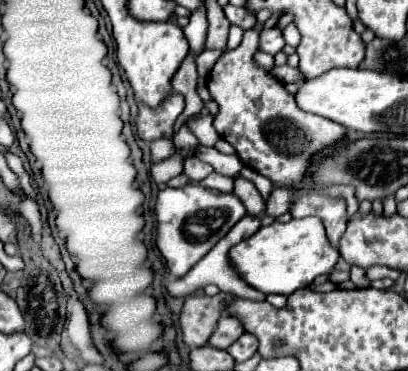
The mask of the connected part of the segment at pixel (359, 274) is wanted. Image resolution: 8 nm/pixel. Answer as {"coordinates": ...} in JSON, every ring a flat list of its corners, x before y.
{"coordinates":[[352,266,350,280,357,288,370,287,371,285,371,282,365,277,365,270,357,266]]}

